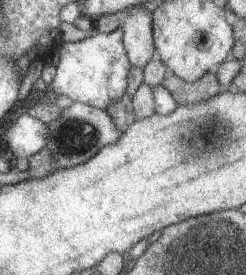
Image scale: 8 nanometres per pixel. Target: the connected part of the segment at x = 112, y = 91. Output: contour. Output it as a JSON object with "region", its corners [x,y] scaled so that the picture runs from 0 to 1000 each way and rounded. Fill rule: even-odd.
{"region":[[[472,105],[443,124],[366,131],[321,153],[256,153],[232,189],[244,222],[228,244],[228,269],[207,302],[191,305],[236,345],[268,345],[301,371],[325,371],[407,396],[435,393],[504,345],[520,309],[520,185],[504,156],[508,113]]]}

